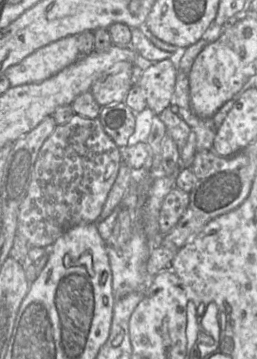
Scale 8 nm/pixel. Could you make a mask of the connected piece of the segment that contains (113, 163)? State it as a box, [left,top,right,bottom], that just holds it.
[17,114,122,254]

